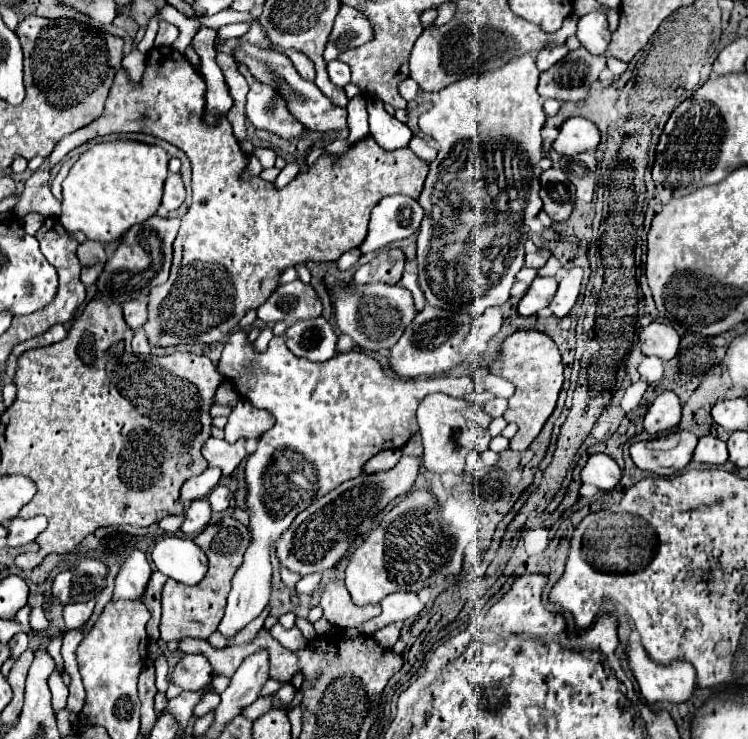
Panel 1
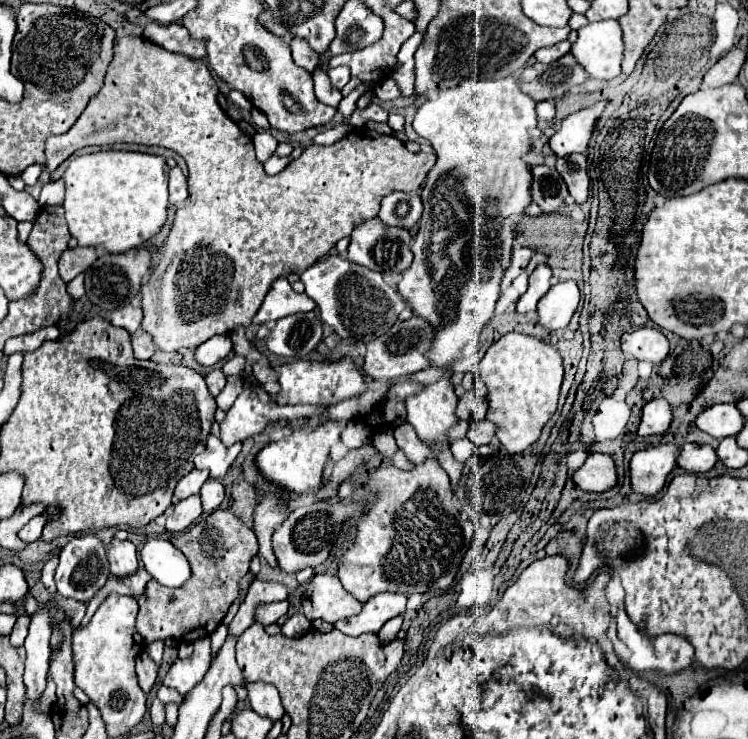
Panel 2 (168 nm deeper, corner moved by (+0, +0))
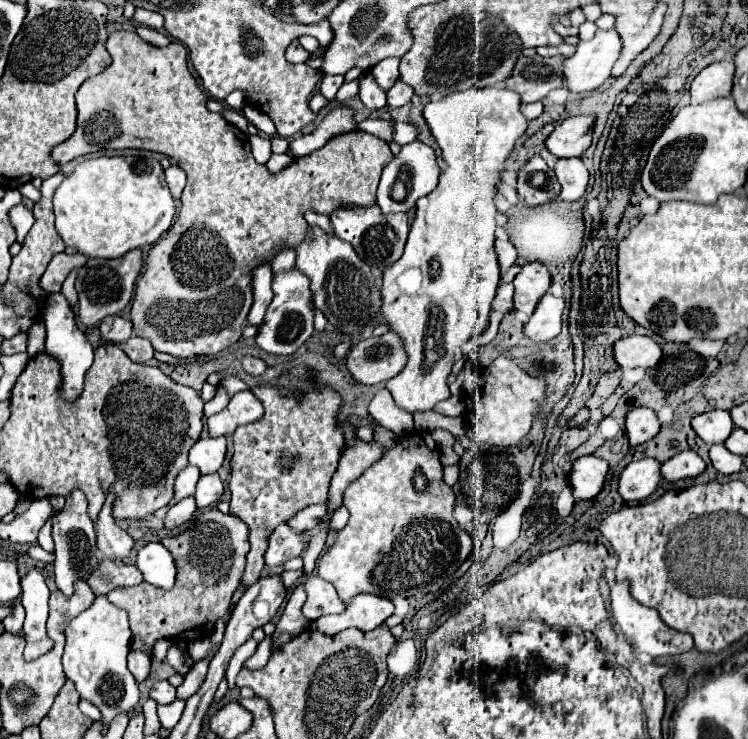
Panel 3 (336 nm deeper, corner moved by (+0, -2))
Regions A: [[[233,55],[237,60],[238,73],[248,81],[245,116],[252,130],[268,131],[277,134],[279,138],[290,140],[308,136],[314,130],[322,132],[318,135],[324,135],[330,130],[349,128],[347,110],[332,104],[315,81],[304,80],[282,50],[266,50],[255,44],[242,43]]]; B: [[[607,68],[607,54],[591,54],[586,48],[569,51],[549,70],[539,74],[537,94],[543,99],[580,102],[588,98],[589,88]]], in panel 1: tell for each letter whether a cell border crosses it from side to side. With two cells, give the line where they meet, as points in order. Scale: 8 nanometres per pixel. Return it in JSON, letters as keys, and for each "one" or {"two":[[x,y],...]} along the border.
{"A":{"two":[[237,63],[243,62],[256,77],[271,85],[284,98],[289,111],[310,132]]},"B":"one"}

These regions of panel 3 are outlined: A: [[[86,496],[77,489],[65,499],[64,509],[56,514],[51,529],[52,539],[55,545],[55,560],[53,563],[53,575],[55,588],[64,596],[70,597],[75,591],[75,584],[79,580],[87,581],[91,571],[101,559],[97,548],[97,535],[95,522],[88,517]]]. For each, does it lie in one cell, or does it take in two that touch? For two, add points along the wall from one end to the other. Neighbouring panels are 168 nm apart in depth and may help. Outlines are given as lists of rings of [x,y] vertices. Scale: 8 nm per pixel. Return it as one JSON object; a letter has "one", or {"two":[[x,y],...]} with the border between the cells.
{"A":"one"}

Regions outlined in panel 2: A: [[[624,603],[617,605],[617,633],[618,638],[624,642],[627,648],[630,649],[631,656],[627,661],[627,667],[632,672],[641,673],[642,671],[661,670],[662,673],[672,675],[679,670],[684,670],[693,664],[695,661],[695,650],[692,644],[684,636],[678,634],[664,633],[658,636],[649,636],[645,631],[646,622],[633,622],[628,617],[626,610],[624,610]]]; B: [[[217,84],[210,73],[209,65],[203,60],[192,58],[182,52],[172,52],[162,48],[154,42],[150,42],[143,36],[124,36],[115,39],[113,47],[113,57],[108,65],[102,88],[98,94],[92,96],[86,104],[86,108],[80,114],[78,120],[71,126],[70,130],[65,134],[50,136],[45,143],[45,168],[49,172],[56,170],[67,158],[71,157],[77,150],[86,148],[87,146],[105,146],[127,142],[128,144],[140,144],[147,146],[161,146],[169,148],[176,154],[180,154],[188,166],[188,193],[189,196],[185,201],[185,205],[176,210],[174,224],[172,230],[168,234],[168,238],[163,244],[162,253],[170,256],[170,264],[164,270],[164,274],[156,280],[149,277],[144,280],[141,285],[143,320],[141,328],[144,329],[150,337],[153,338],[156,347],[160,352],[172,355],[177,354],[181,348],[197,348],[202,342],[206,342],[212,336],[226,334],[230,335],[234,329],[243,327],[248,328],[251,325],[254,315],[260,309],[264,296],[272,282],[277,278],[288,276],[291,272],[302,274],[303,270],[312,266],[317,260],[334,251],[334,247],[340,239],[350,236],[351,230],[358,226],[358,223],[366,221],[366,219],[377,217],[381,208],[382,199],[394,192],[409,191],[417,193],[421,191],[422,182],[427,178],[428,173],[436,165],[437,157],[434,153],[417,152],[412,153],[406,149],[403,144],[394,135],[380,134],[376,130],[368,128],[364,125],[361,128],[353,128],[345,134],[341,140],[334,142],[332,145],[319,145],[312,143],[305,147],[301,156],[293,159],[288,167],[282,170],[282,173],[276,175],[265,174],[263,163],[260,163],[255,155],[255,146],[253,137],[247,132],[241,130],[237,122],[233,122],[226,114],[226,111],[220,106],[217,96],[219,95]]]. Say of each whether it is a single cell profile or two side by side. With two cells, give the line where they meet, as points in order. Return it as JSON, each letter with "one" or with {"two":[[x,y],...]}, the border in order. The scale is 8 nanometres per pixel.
{"A":"one","B":"one"}

